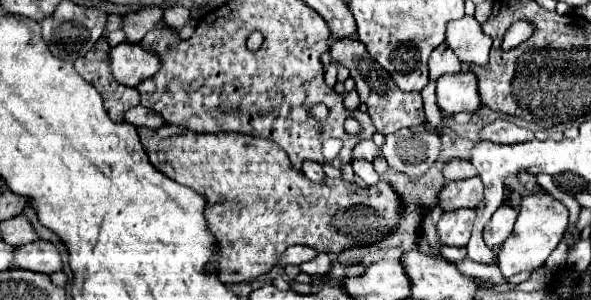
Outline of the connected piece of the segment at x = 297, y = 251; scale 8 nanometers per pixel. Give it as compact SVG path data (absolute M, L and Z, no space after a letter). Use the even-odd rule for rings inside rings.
M290 246L288 250L284 250L284 254L280 256L280 260L276 262L278 268L286 268L290 264L294 266L300 266L302 262L308 262L316 256L316 250L312 248L306 248L306 246Z

